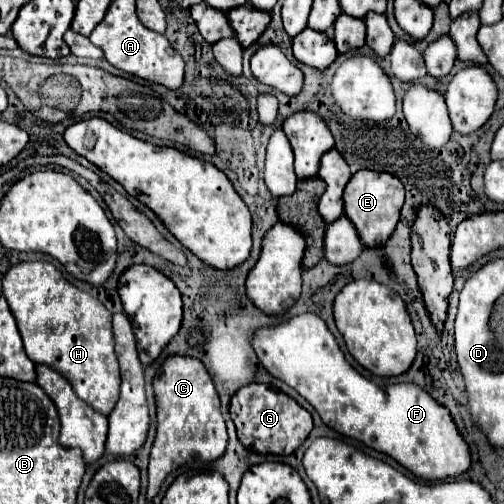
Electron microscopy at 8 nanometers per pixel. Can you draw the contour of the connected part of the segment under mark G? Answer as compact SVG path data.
M250 383L238 389L230 401L230 417L236 425L240 443L256 453L274 453L274 455L290 455L294 453L308 433L312 431L312 417L310 413L300 407L294 399L290 399L282 391L274 391L262 383Z

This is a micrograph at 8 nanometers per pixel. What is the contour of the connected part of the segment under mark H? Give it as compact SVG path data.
M48 261L12 265L2 279L2 293L18 323L26 355L66 377L82 401L108 415L120 393L120 369L112 339L112 313L90 293L76 289Z

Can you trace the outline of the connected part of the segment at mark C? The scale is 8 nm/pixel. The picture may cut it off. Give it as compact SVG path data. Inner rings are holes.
M170 355L158 369L152 385L158 427L148 465L148 499L156 497L170 471L198 458L203 462L212 462L224 455L228 443L226 425L220 413L220 399L202 361L186 355Z

